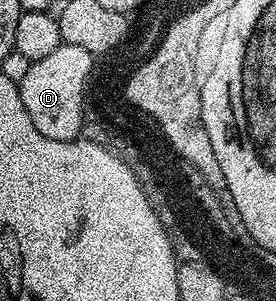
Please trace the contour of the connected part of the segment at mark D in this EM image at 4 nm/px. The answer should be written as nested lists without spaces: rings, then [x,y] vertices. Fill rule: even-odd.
[[[60,43],[49,57],[41,57],[41,61],[29,65],[29,73],[19,82],[21,101],[28,111],[29,117],[33,117],[33,125],[37,125],[37,133],[44,135],[46,139],[53,141],[65,141],[66,143],[80,138],[79,106],[80,91],[83,87],[83,77],[87,74],[87,54],[79,48]]]

